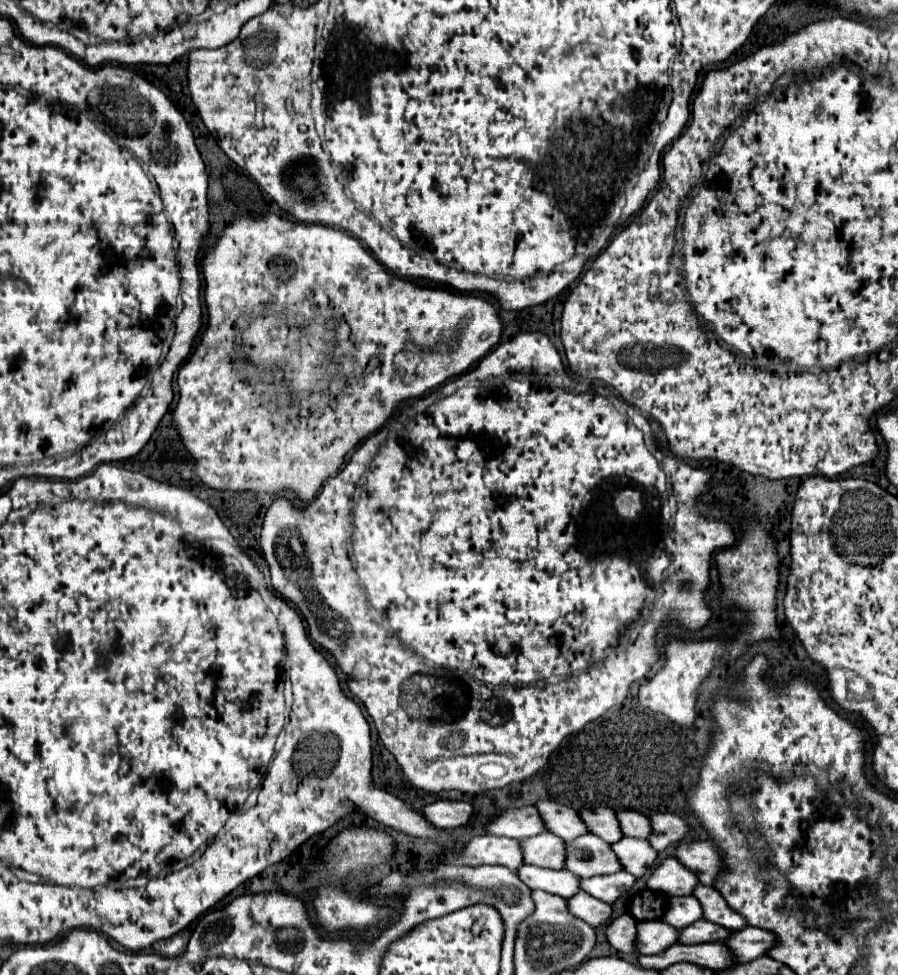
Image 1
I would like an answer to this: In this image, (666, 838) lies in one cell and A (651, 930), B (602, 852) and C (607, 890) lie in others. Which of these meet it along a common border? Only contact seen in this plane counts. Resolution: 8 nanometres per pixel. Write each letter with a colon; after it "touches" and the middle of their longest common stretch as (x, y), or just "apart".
A: apart
B: apart
C: apart

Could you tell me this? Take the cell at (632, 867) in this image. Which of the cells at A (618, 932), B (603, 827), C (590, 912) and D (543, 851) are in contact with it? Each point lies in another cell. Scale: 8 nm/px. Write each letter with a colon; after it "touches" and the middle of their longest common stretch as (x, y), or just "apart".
A: apart
B: touches (618, 841)
C: apart
D: apart

